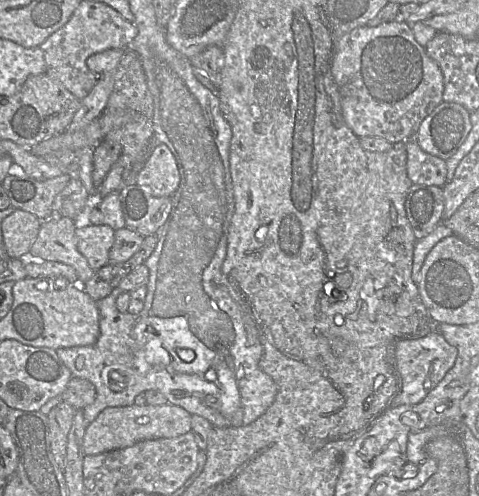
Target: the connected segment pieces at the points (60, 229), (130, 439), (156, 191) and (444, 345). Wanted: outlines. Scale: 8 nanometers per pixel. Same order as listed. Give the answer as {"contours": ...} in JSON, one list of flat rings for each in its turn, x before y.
{"contours":[[[54,215,43,220,34,240,29,259,36,261,56,261,72,266,78,276,78,284,83,286,95,273,87,259,79,252,75,231,77,220]],[[166,403,107,407,87,425,83,439,83,452,85,455,96,455,123,449,139,441,175,438,189,431,191,431,191,414,177,405]],[[159,143,133,181,146,187,153,196,171,197,180,184,180,173,174,155,167,145]],[[437,330,422,338,398,342,395,348,398,391,394,394,391,407,404,404,415,405,422,401,454,365,456,357,457,349,450,345]]]}

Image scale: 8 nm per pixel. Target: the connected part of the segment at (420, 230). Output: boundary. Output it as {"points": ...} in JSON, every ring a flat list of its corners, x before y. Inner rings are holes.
{"points":[[412,184,406,196,405,211,415,238,424,238,443,221,442,187]]}

